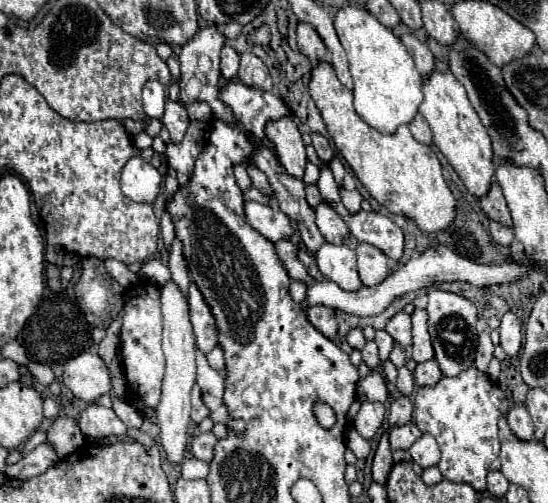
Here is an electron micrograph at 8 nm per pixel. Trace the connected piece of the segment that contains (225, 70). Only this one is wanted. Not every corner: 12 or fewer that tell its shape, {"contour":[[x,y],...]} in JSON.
{"contour":[[225,45],[221,51],[221,75],[237,79],[239,53]]}

